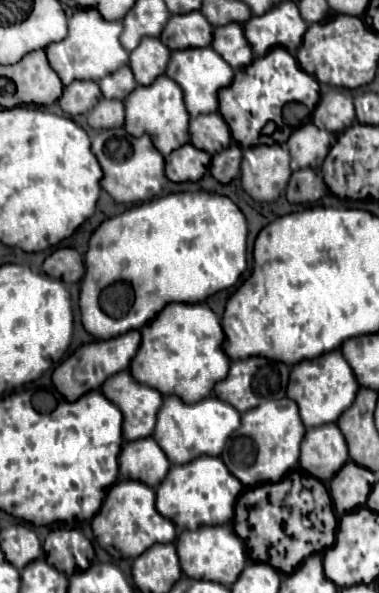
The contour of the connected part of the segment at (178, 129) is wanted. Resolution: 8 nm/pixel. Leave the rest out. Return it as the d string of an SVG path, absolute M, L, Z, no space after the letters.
M158 76L150 86L136 86L134 92L128 94L124 100L126 106L126 132L134 136L150 134L154 138L154 146L162 152L162 156L168 156L178 146L184 146L188 136L188 110L182 100L182 88L176 82L170 82L166 76Z

